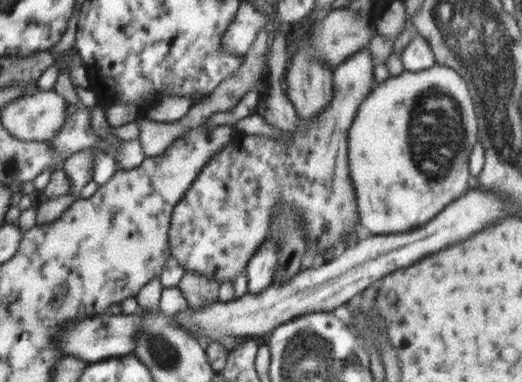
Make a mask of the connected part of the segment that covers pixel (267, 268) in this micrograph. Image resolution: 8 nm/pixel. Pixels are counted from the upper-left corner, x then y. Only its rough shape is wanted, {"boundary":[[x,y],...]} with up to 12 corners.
{"boundary":[[266,236],[245,267],[247,291],[272,283],[278,243]]}

